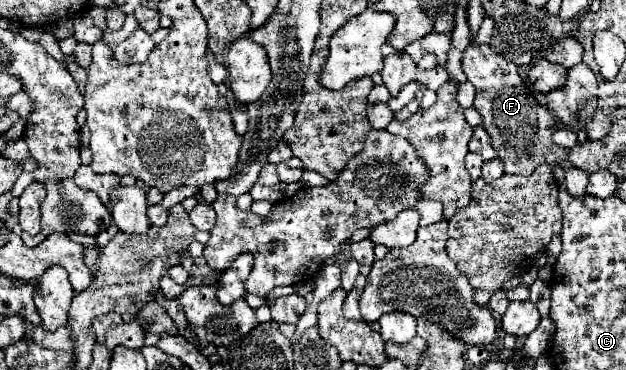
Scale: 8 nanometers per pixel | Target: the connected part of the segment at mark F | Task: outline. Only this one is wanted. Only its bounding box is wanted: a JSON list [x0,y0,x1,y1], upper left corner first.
[463,45,569,175]

